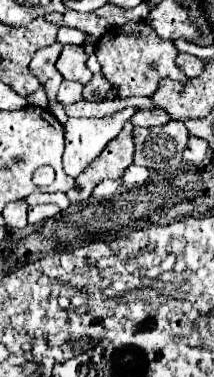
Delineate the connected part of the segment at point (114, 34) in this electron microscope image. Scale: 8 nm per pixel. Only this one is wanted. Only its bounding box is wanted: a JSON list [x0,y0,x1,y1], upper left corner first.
[96,20,188,98]

